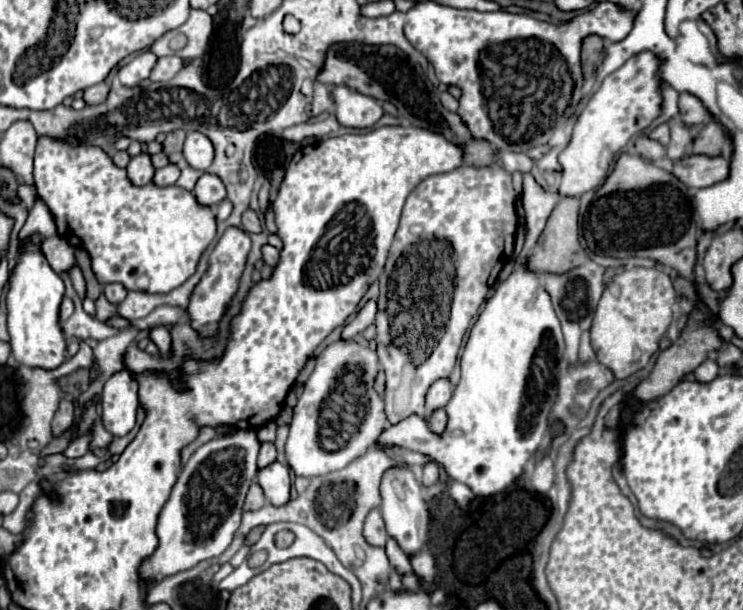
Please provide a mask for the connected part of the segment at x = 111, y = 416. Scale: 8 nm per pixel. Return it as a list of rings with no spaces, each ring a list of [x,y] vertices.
[[[121,370],[113,374],[103,388],[101,394],[101,406],[103,406],[103,426],[115,434],[123,436],[135,426],[137,416],[137,382],[131,378],[131,370]]]

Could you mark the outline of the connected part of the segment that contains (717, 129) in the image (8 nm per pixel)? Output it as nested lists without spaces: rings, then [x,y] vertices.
[[[709,122],[701,134],[693,140],[693,154],[705,154],[705,156],[719,156],[719,150],[723,146],[723,128],[717,122]]]

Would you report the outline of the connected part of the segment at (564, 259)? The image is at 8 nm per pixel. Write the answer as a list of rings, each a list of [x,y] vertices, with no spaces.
[[[561,198],[557,206],[553,208],[547,226],[539,240],[543,240],[543,246],[533,248],[531,254],[525,258],[527,270],[533,274],[565,274],[567,270],[573,270],[575,266],[581,266],[587,262],[587,254],[579,246],[579,234],[577,234],[577,212],[579,212],[579,200],[577,198]]]

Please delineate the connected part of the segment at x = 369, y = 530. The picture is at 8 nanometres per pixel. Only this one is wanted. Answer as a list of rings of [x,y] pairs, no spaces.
[[[375,508],[367,514],[365,518],[365,528],[363,528],[363,536],[371,546],[385,546],[387,542],[387,530],[381,518],[381,512]]]

